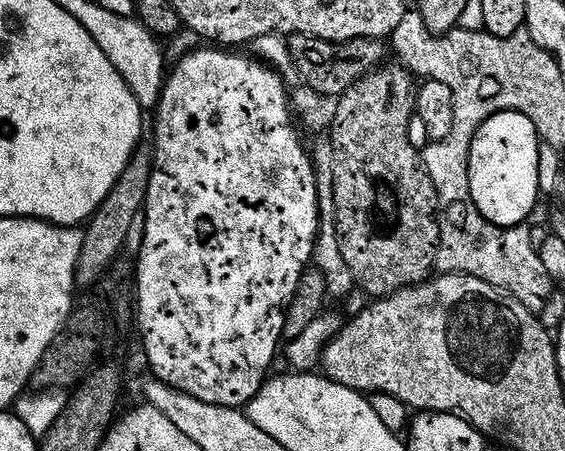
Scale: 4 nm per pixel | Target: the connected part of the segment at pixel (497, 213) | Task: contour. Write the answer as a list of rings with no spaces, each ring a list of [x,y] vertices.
[[[499,112],[479,125],[470,149],[470,197],[491,224],[509,228],[528,222],[538,197],[541,197],[540,144],[533,121],[520,112]]]

